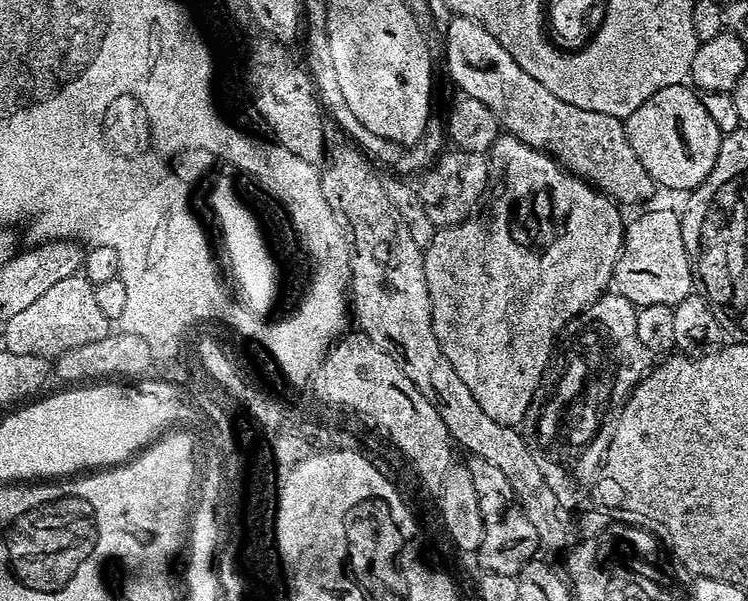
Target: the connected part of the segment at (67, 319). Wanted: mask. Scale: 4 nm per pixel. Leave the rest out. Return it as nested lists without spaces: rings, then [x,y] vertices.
[[[80,274],[54,282],[54,286],[43,291],[30,306],[3,321],[3,351],[55,358],[66,350],[74,350],[74,346],[86,346],[86,342],[106,338],[110,331],[110,317],[98,310],[92,290],[93,285]]]

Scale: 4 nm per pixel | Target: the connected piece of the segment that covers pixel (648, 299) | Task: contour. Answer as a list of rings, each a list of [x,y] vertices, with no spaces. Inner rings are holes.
[[[656,208],[653,212],[644,212],[636,221],[631,221],[628,228],[628,243],[622,258],[622,276],[624,272],[624,288],[622,295],[635,304],[637,309],[646,306],[666,306],[680,304],[688,296],[693,295],[697,287],[698,276],[694,271],[694,256],[688,253],[688,240],[684,237],[684,224],[680,216],[672,208]]]

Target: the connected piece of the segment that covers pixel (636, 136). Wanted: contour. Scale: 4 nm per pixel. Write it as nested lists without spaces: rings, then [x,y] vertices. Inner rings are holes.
[[[687,83],[658,90],[626,118],[626,127],[629,140],[659,187],[688,192],[706,183],[720,156],[722,160],[721,130],[708,113],[701,93]]]

